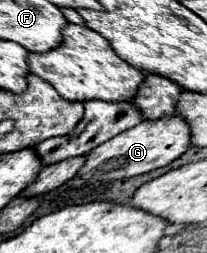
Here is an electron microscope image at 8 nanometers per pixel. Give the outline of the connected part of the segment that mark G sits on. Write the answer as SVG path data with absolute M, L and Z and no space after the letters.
M177 115L169 119L159 121L141 121L139 125L119 133L117 137L101 143L93 151L87 153L85 165L77 173L81 179L97 179L97 181L115 181L115 179L129 179L143 173L149 173L153 169L165 167L171 161L175 161L181 153L185 153L191 145L189 139L189 127L185 127L183 119L177 119Z

